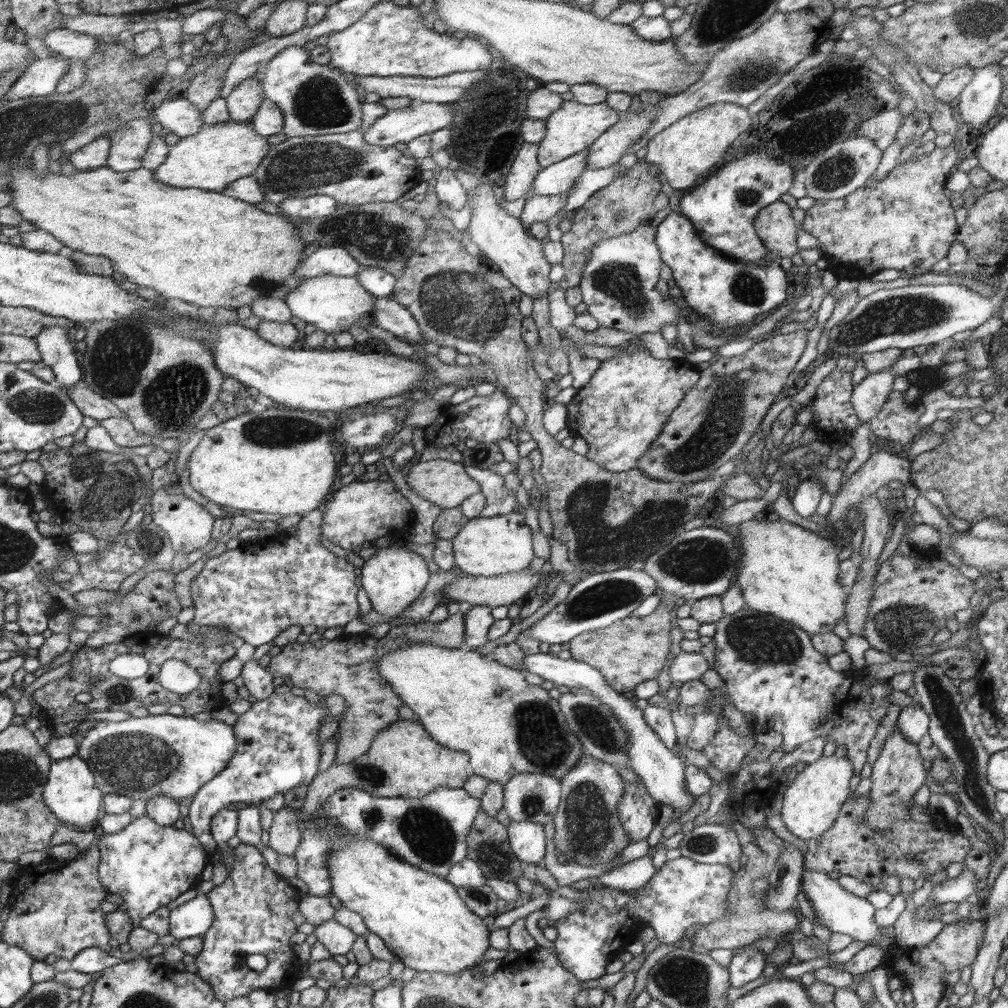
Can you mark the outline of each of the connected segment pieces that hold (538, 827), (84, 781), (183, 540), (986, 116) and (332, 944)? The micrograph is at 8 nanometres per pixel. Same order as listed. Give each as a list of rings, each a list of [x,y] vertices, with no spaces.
[[[510,821],[509,843],[521,862],[540,865],[546,854],[546,838],[542,824],[528,821]]]
[[[77,755],[52,762],[49,769],[49,780],[45,784],[45,803],[58,820],[66,825],[74,824],[81,830],[96,828],[106,816],[106,794],[97,787],[97,777],[94,776],[89,762]]]
[[[167,487],[159,488],[154,491],[151,496],[152,505],[152,521],[162,527],[164,532],[168,534],[168,538],[172,543],[175,552],[192,552],[197,548],[202,548],[210,542],[210,536],[213,532],[213,524],[217,517],[214,517],[208,509],[200,504],[198,504],[193,499],[190,499],[184,493],[178,494],[168,494],[166,492]]]
[[[1000,63],[975,69],[972,80],[958,96],[958,110],[970,129],[986,130],[997,119],[996,108],[1006,84],[1002,80]]]
[[[334,919],[315,927],[314,934],[317,940],[328,949],[332,957],[336,954],[348,954],[357,935],[350,928],[346,928]]]

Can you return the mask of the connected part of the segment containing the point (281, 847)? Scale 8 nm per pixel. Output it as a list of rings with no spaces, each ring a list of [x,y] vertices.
[[[284,805],[275,812],[269,829],[268,847],[286,856],[295,856],[296,848],[300,844],[302,828],[298,822],[296,809]]]

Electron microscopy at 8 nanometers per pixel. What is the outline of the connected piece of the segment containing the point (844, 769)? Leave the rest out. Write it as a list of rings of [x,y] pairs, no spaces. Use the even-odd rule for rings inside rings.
[[[822,756],[817,762],[808,764],[784,792],[781,819],[786,828],[806,841],[830,830],[841,812],[842,804],[850,796],[848,784],[854,772],[854,764],[847,756]]]

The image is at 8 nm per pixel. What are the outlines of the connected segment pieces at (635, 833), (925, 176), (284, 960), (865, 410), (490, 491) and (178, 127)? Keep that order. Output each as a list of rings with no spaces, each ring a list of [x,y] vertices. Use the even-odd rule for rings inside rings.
[[[640,778],[637,782],[626,781],[625,784],[626,792],[622,795],[622,802],[618,803],[618,820],[622,822],[626,836],[630,836],[630,842],[648,840],[656,826],[658,804]]]
[[[956,141],[945,148],[936,147],[930,154],[917,152],[907,162],[896,166],[882,180],[871,177],[860,189],[848,196],[837,200],[816,200],[816,204],[806,210],[804,230],[817,238],[822,257],[826,258],[830,270],[839,280],[868,279],[886,268],[896,268],[901,273],[920,276],[931,273],[932,266],[947,256],[959,226],[944,187],[960,162],[959,147],[960,142]]]
[[[240,843],[232,849],[232,867],[227,869],[225,881],[214,886],[206,896],[214,909],[214,922],[203,934],[202,950],[194,956],[194,960],[198,967],[197,975],[213,986],[216,996],[228,1002],[240,996],[246,997],[256,989],[276,992],[292,988],[300,978],[300,964],[290,942],[290,936],[296,932],[296,924],[290,916],[299,909],[298,898],[296,890],[280,880],[280,875],[268,866],[260,849],[248,843]],[[249,954],[264,954],[268,963],[266,969],[257,972],[248,967],[246,957]]]
[[[894,364],[888,370],[869,374],[853,386],[853,409],[862,423],[868,423],[882,410],[889,394],[894,390]]]
[[[472,467],[468,473],[481,485],[482,494],[487,503],[480,512],[482,518],[502,516],[514,511],[516,505],[516,493],[504,485],[504,477],[489,469]]]
[[[166,98],[151,111],[155,122],[162,124],[164,133],[174,133],[180,139],[197,134],[203,125],[198,106],[185,98]]]

